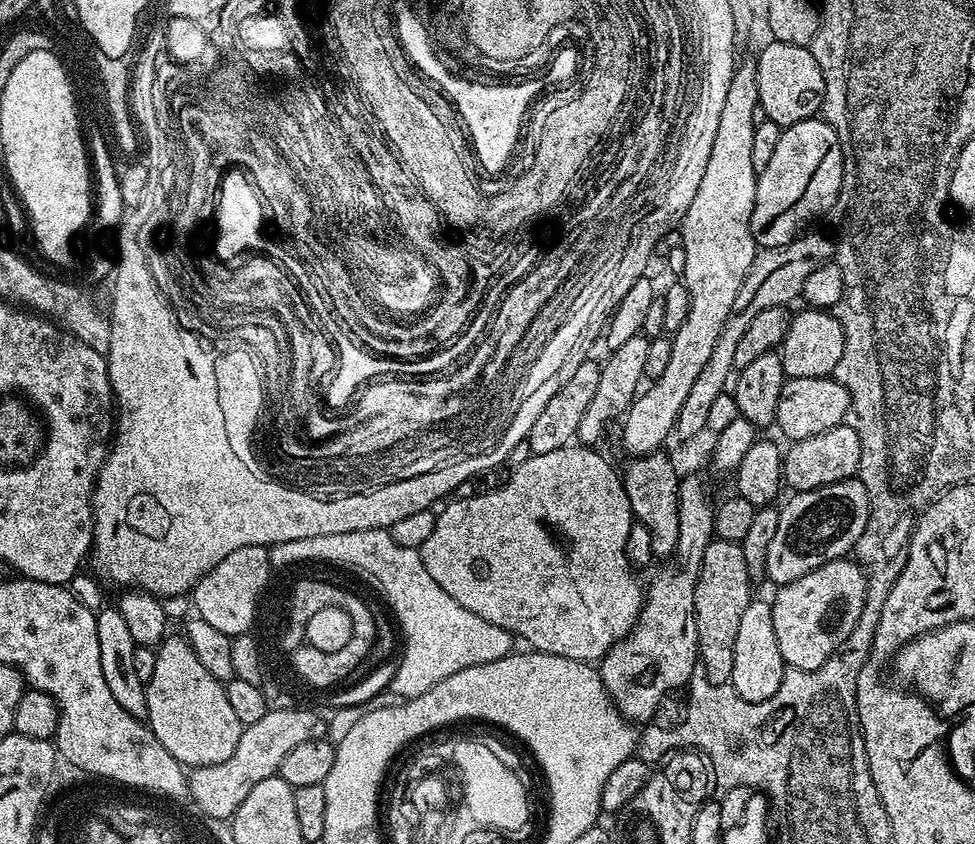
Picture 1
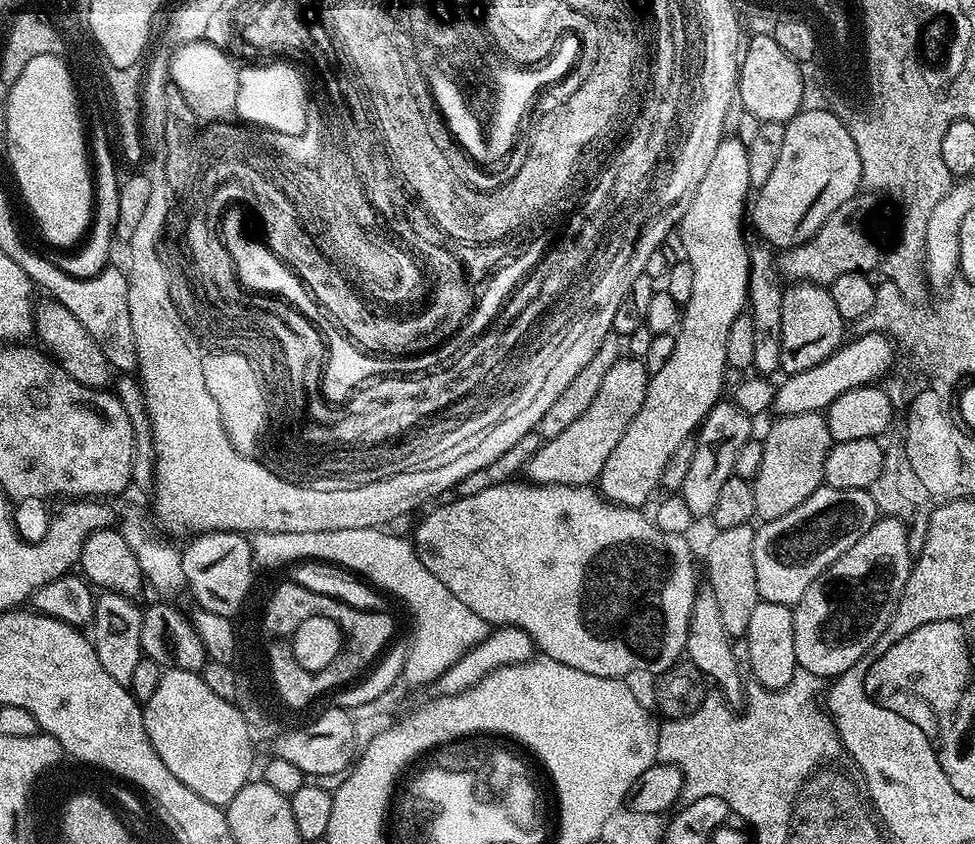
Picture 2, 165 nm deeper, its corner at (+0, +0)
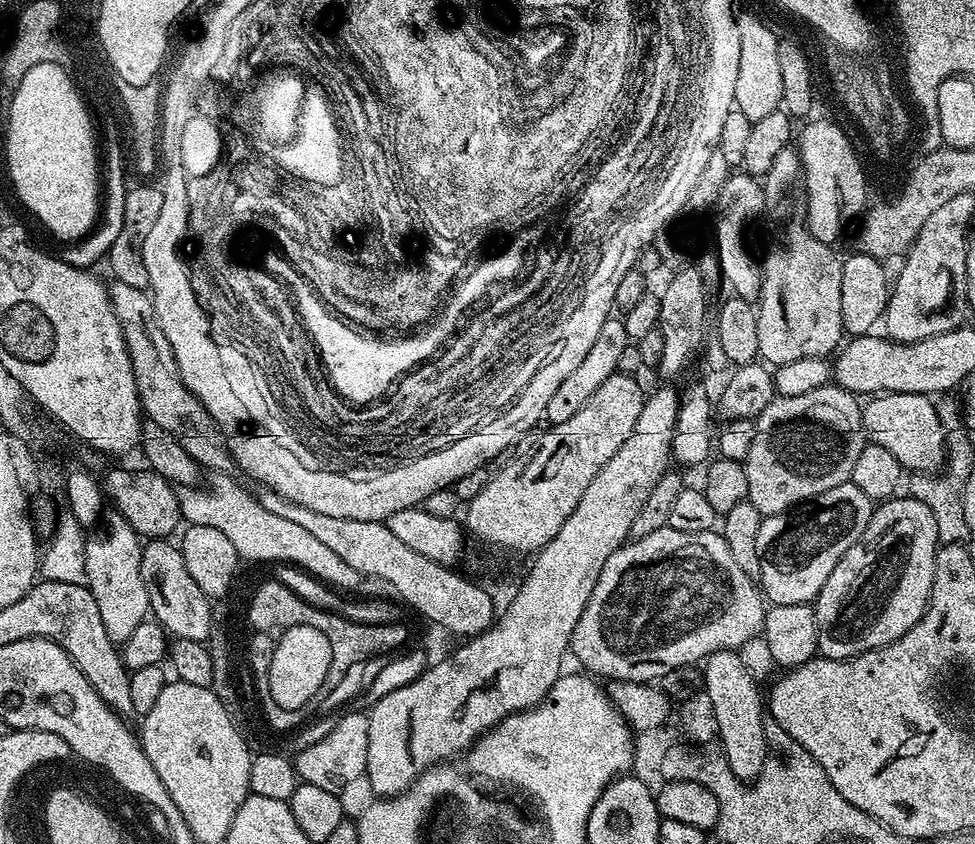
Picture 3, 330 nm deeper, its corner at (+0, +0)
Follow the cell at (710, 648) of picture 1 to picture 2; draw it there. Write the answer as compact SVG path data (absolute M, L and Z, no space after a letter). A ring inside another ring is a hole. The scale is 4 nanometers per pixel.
M752 524L730 526L730 530L719 530L708 544L708 584L711 594L718 598L718 610L722 614L722 626L729 636L747 637L750 614L761 599L758 594L758 578L754 574L754 538L756 528Z

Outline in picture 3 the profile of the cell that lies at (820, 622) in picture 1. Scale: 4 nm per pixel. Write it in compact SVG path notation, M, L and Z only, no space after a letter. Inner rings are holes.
M908 494L883 501L873 511L862 538L858 538L858 542L854 542L854 546L842 554L838 566L830 570L830 578L826 578L815 598L819 655L825 660L848 660L852 656L886 646L909 632L928 609L939 544L938 526L928 506Z

